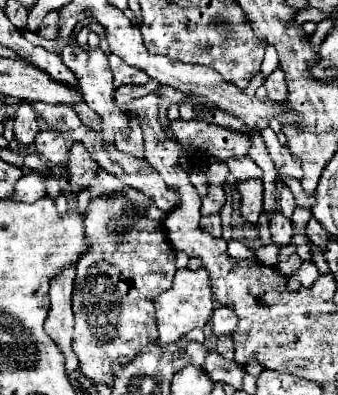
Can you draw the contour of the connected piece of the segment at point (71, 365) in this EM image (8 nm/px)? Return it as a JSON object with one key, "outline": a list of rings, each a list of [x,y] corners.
{"outline":[[[75,267],[65,269],[61,277],[53,279],[51,285],[51,311],[45,321],[47,335],[61,347],[65,361],[67,361],[67,373],[73,373],[79,367],[77,355],[71,347],[71,335],[73,335],[73,311],[71,311],[71,291],[75,283]]]}

